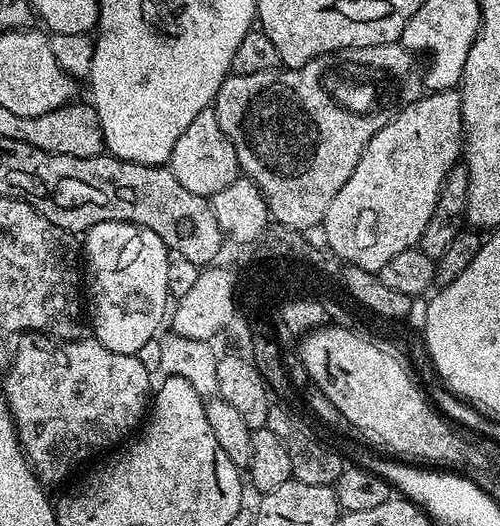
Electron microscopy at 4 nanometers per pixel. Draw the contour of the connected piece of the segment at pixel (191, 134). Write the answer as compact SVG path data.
M212 108L199 111L199 115L191 119L191 127L187 127L183 135L179 135L167 165L173 170L175 179L179 179L183 187L187 187L187 191L206 199L211 199L216 193L223 191L223 187L231 187L231 183L235 183L241 173L235 147L231 139L223 133L223 127L219 127L219 119Z

